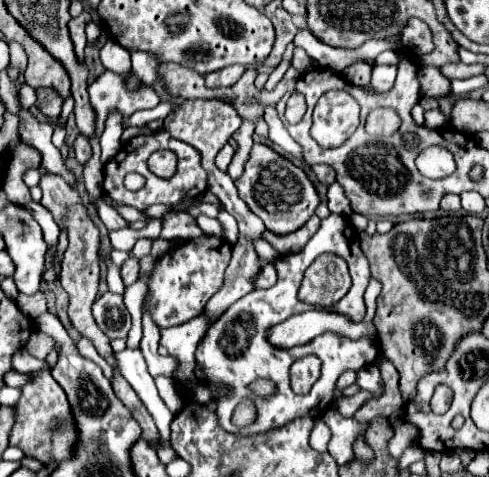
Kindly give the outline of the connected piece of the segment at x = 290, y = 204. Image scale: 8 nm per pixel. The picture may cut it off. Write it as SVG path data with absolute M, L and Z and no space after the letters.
M266 144L252 146L250 158L244 164L244 174L238 180L234 180L234 184L248 208L264 222L268 232L276 236L290 234L302 228L320 204L320 196L306 172Z

